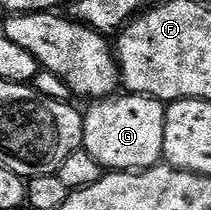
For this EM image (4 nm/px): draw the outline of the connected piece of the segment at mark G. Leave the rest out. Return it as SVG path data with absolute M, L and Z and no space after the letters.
M119 93L92 102L83 115L83 145L108 172L138 173L160 166L165 145L166 106L161 99L148 95Z

